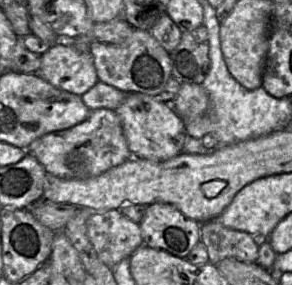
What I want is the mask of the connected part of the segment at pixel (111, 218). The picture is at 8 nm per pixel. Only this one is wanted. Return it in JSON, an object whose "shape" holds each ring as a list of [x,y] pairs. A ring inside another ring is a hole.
{"shape":[[[120,210],[94,211],[86,229],[98,258],[110,268],[144,244],[139,224],[126,218]]]}

